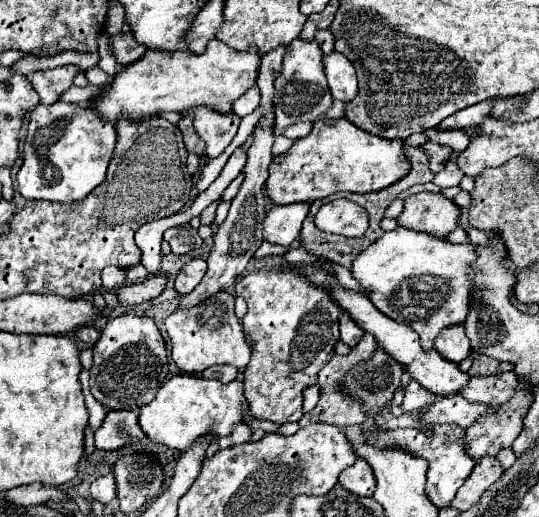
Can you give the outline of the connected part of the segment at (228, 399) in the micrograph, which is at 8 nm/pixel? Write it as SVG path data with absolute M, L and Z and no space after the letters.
M175 375L159 387L155 399L139 409L139 425L145 435L169 449L183 451L193 441L209 431L215 431L219 437L229 435L231 427L243 421L243 411L249 409L249 403L243 395L243 383L233 381L223 385L219 379L203 379L195 375Z

